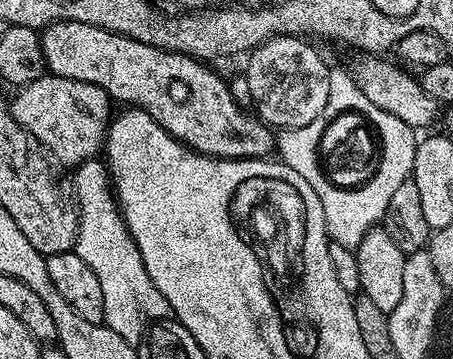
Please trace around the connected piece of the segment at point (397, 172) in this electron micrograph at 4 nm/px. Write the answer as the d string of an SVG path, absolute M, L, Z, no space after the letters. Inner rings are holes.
M329 68L328 78L330 79L330 95L326 99L326 107L322 107L322 115L318 115L318 119L312 120L306 127L283 130L278 137L278 157L284 164L290 166L294 171L298 171L298 175L302 175L302 179L306 179L306 183L310 183L310 187L314 187L318 199L322 203L329 238L335 244L337 241L342 248L352 251L362 243L362 239L367 233L371 233L383 222L384 213L387 211L390 199L393 198L394 191L402 183L410 180L418 137L410 126L402 123L402 119L394 119L394 115L390 115L390 111L382 111L378 107L374 107L374 103L370 103L370 99L366 99L366 95L362 95L362 87L358 87L356 78L347 68ZM349 107L364 109L364 113L368 113L368 117L372 117L372 121L376 121L376 125L380 125L380 129L384 129L384 138L381 139L381 143L386 146L384 169L380 169L380 177L376 177L376 181L372 181L372 185L368 185L368 189L360 189L360 193L336 193L336 189L332 189L332 185L326 184L320 178L320 173L316 173L316 137L320 137L320 129L324 129L324 125L328 125L331 117L342 115L342 110Z

